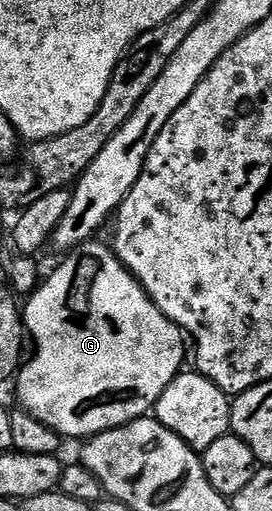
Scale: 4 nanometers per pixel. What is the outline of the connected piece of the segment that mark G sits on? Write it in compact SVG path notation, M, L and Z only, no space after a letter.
M91 240L79 246L78 249L69 251L66 258L50 274L50 279L43 281L33 294L29 295L24 306L24 317L26 320L26 333L32 343L32 353L25 359L24 365L16 375L18 382L18 402L25 413L32 415L40 424L55 430L63 439L79 438L85 440L93 438L95 434L102 434L105 430L114 430L129 422L135 422L138 418L147 417L153 411L154 405L160 400L164 388L172 384L177 374L183 373L182 361L187 361L188 346L184 341L183 331L156 308L153 300L147 296L146 289L134 279L134 275L127 270L126 266L113 252L109 245L106 246L99 240Z

